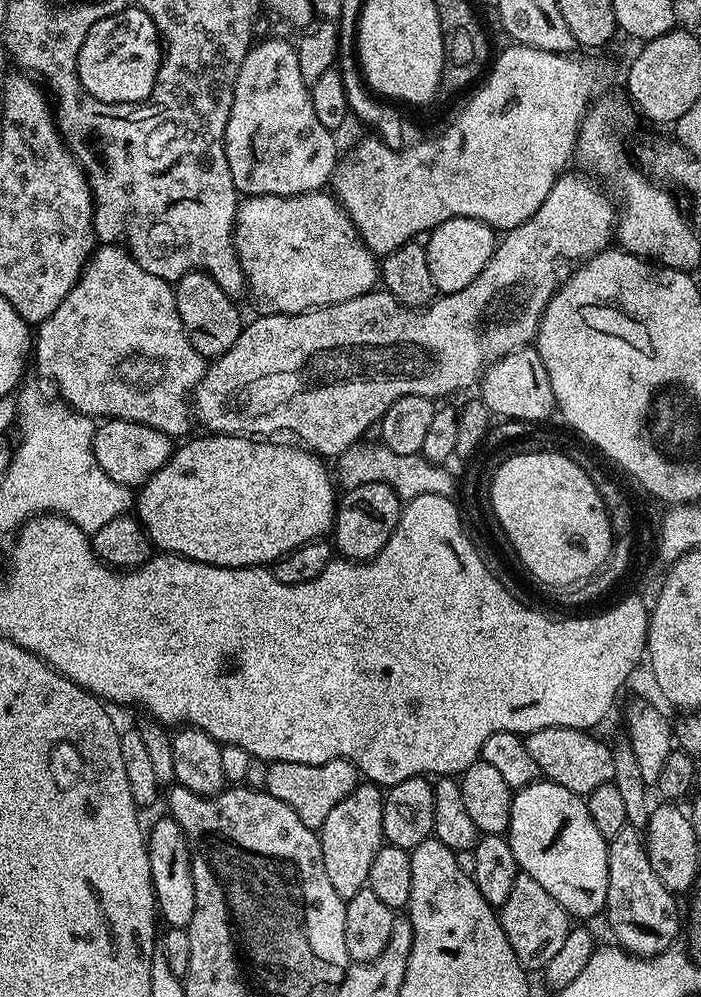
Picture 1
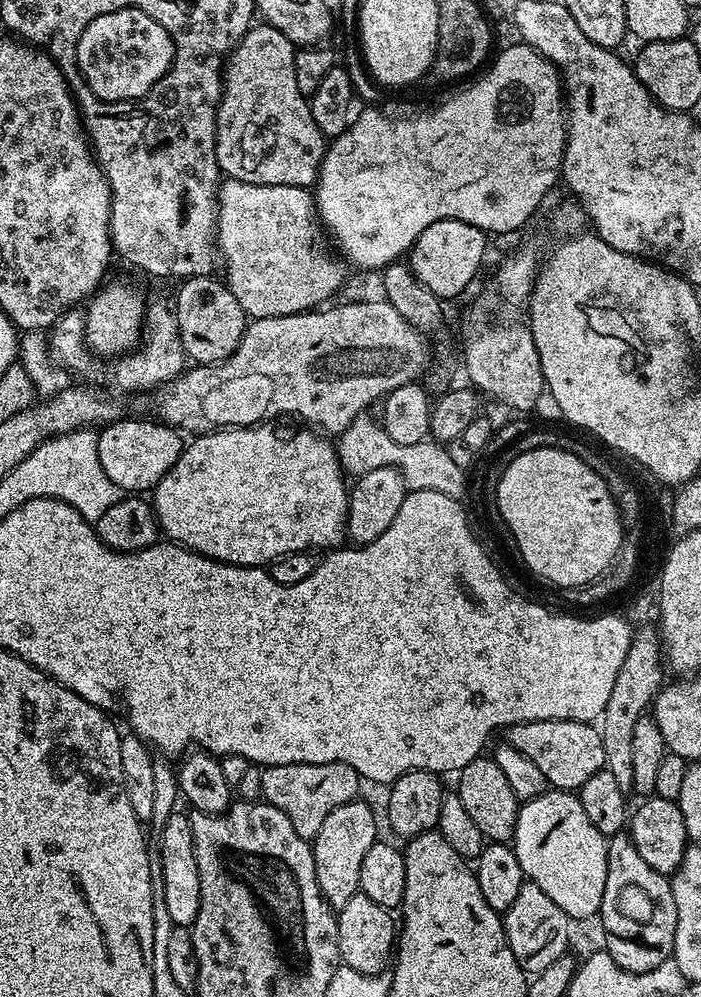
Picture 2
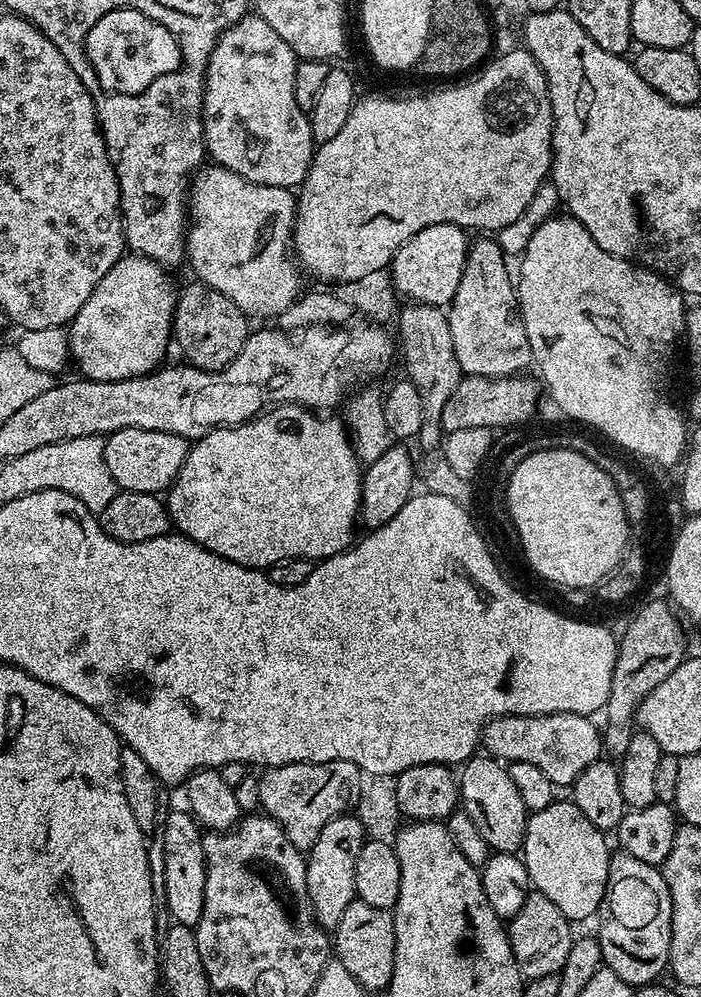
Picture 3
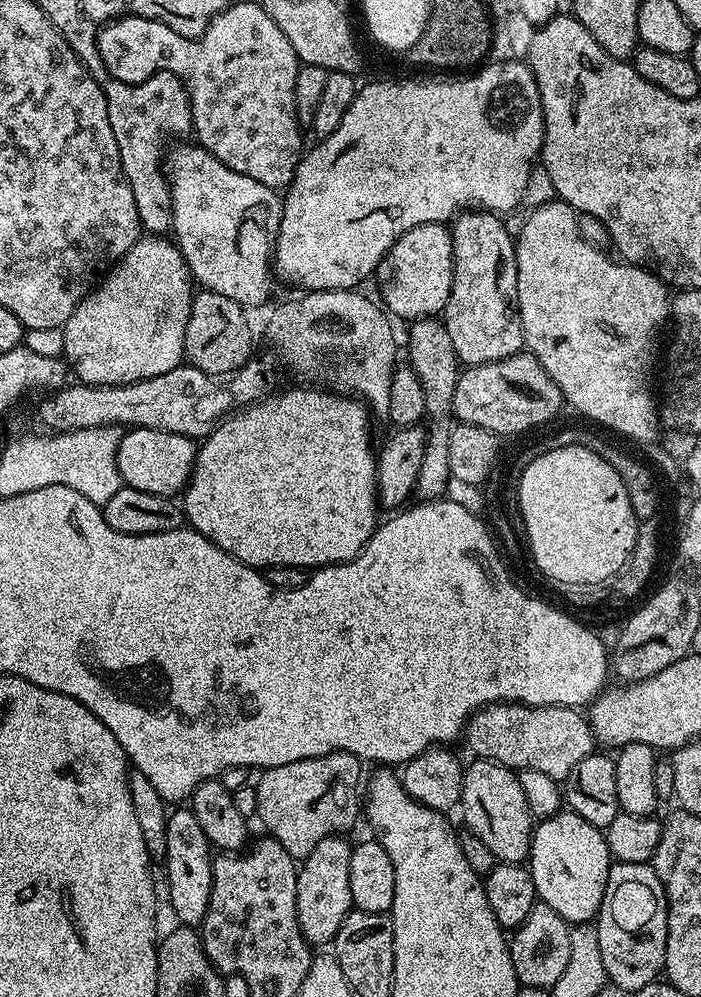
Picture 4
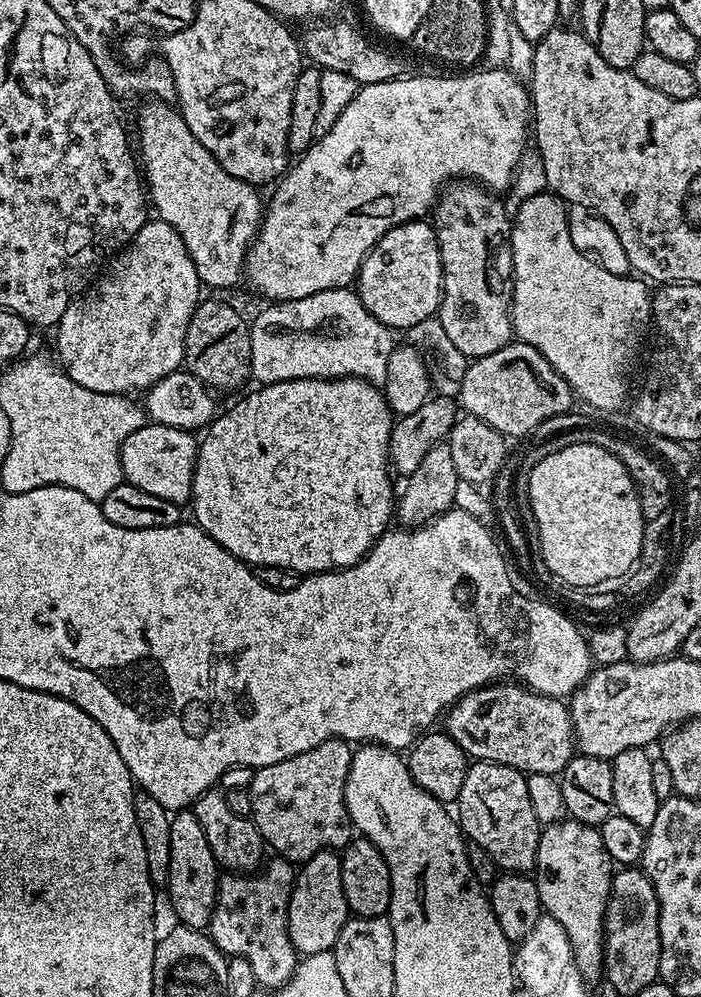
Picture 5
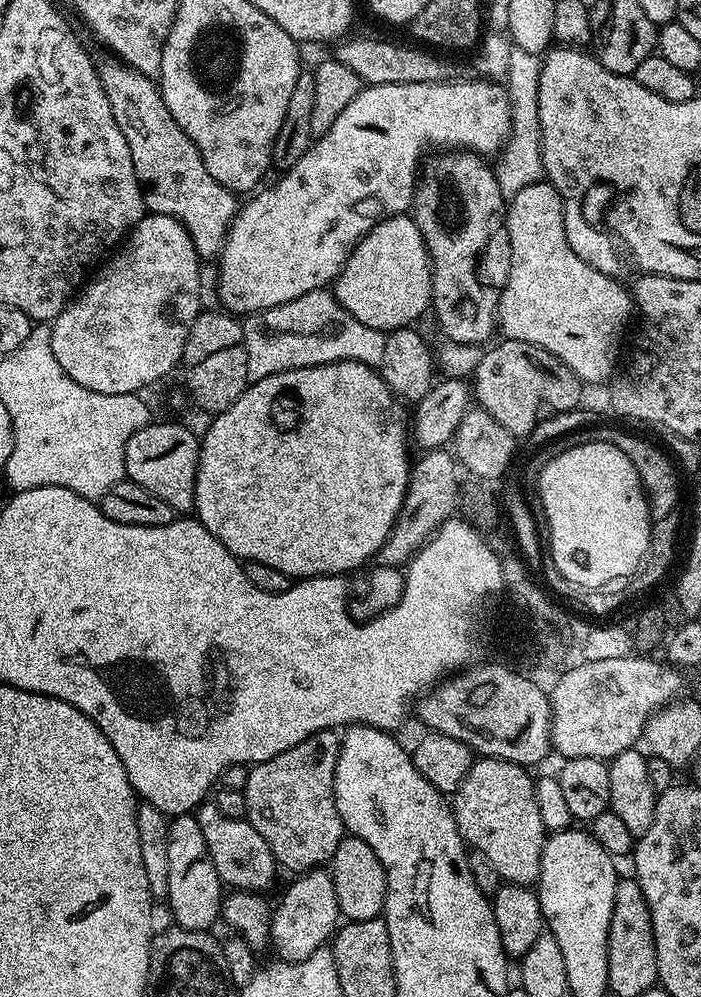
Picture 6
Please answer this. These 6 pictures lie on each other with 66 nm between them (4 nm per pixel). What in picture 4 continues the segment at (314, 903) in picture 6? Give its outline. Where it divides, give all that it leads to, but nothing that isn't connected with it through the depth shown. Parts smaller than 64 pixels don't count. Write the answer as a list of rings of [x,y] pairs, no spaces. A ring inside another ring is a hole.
[[[343,835],[327,836],[310,850],[308,856],[303,857],[296,873],[298,882],[298,926],[309,944],[319,946],[319,944],[331,945],[335,941],[338,930],[342,922],[348,917],[348,913],[353,911],[352,895],[350,894],[350,854],[353,845],[344,841]]]

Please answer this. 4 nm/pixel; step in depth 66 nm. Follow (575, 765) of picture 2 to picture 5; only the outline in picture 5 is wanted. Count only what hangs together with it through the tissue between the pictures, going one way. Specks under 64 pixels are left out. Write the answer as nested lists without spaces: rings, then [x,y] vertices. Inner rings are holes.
[[[497,682],[467,692],[448,709],[442,724],[473,761],[489,760],[525,774],[556,776],[572,761],[578,748],[569,705],[563,699],[533,692],[519,682]]]

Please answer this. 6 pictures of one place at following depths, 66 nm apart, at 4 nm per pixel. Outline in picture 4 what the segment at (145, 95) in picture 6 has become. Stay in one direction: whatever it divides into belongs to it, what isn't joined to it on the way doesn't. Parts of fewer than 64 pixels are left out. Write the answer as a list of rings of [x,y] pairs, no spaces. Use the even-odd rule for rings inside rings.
[[[188,142],[177,143],[180,144],[177,148],[169,147],[162,165],[172,199],[170,232],[174,243],[180,249],[193,281],[201,289],[222,294],[222,298],[230,298],[244,305],[245,309],[253,310],[272,296],[272,253],[280,215],[284,212],[281,193],[262,182],[254,182],[254,178],[246,178],[246,174],[238,174],[238,170],[230,170],[230,166],[218,162],[218,158],[200,147],[199,143],[184,143]]]

